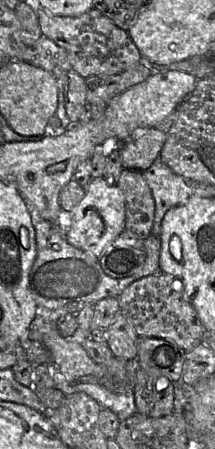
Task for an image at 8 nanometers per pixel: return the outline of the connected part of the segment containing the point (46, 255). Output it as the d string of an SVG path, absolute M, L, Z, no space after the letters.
M31 211L35 228L36 258L29 273L30 292L37 306L56 310L72 302L95 305L107 297L118 298L131 283L152 274L160 274L161 241L158 236L144 239L146 259L143 267L125 278L112 278L102 270L99 258L72 246L66 239L64 227L58 227L41 218L37 211Z

